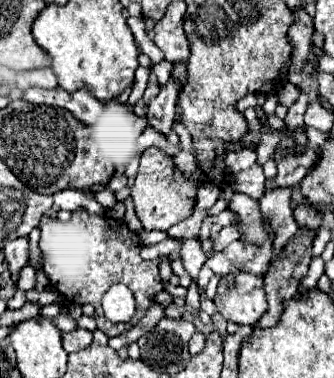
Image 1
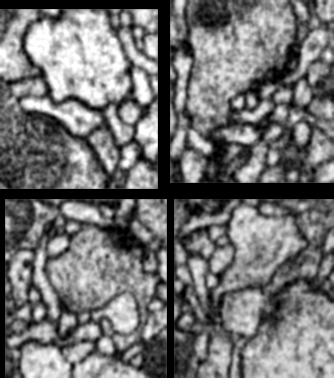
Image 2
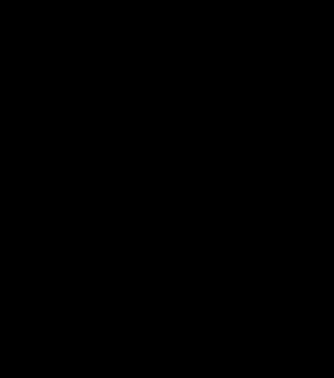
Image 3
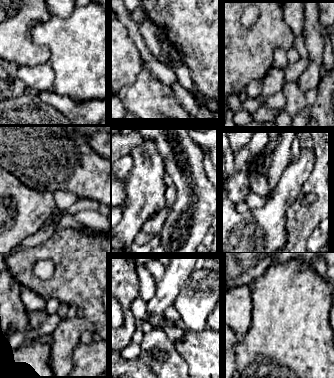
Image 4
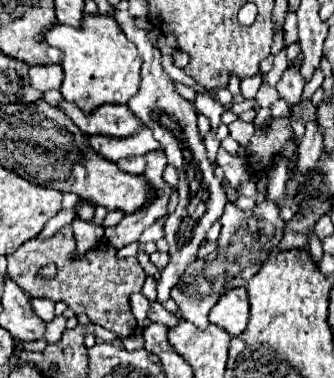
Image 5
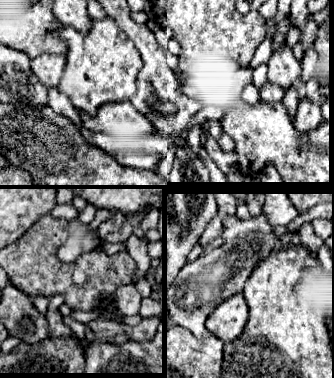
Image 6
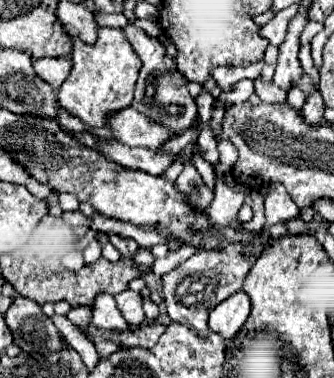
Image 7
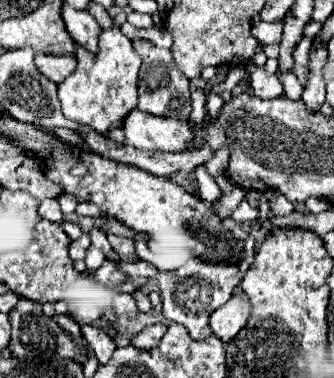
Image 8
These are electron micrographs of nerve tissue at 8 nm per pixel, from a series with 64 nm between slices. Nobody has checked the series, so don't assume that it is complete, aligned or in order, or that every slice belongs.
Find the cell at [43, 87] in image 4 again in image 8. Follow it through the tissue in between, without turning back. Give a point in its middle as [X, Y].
[57, 68]

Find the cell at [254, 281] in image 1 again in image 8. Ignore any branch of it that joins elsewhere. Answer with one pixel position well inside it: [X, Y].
[230, 319]

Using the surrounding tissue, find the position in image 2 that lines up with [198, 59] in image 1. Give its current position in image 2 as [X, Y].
[200, 52]

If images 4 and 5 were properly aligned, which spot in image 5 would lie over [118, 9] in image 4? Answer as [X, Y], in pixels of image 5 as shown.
[123, 17]

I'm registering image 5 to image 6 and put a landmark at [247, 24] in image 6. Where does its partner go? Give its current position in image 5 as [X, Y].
[253, 32]

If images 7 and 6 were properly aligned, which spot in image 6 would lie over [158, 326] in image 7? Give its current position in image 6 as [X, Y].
[153, 320]

